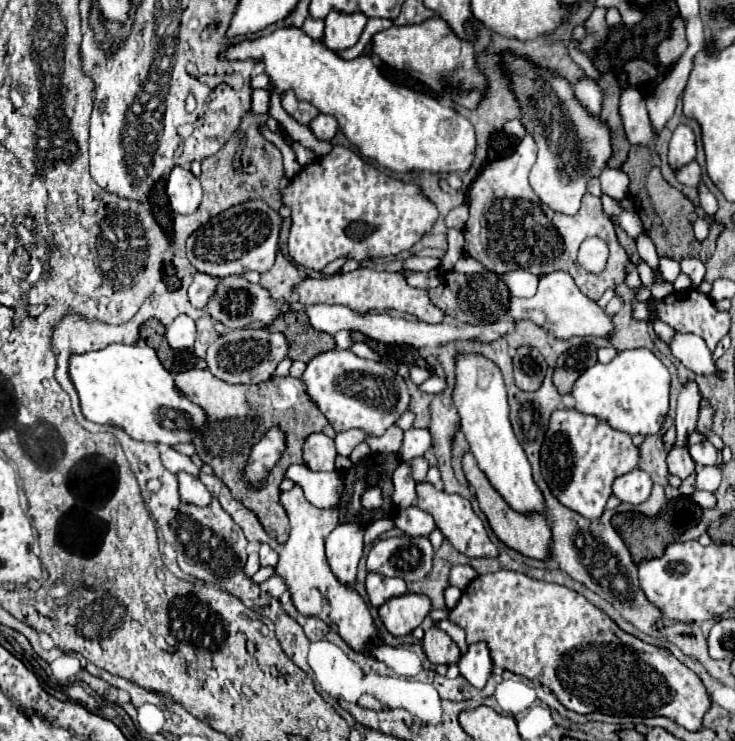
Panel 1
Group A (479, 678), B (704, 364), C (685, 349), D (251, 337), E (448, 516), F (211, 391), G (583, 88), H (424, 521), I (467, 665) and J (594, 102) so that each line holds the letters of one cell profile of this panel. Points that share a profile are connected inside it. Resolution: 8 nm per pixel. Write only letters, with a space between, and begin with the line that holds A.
A I
B C
D
E
F
G J
H

